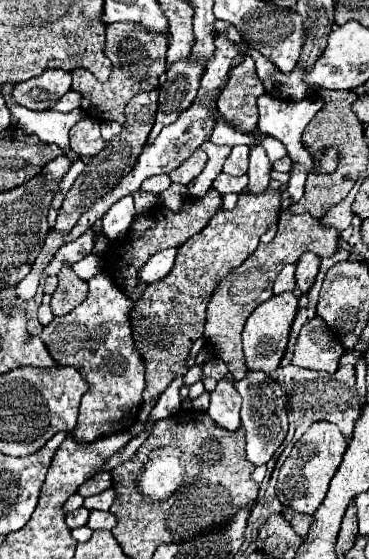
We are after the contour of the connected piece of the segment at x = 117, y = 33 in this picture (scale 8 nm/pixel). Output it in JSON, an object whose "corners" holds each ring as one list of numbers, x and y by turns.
{"corners":[[136,23,108,25,104,55,112,61,110,79,100,83,86,69,72,71,72,77,74,77,72,89,82,95,80,109,84,111,84,115,90,119,96,119,100,123,116,121,122,125,124,107,128,105,128,101,138,93,146,93,146,91,152,91,158,87,158,77,166,71,166,47,168,47,166,35,154,35,152,31,146,31,146,27,138,27]]}

